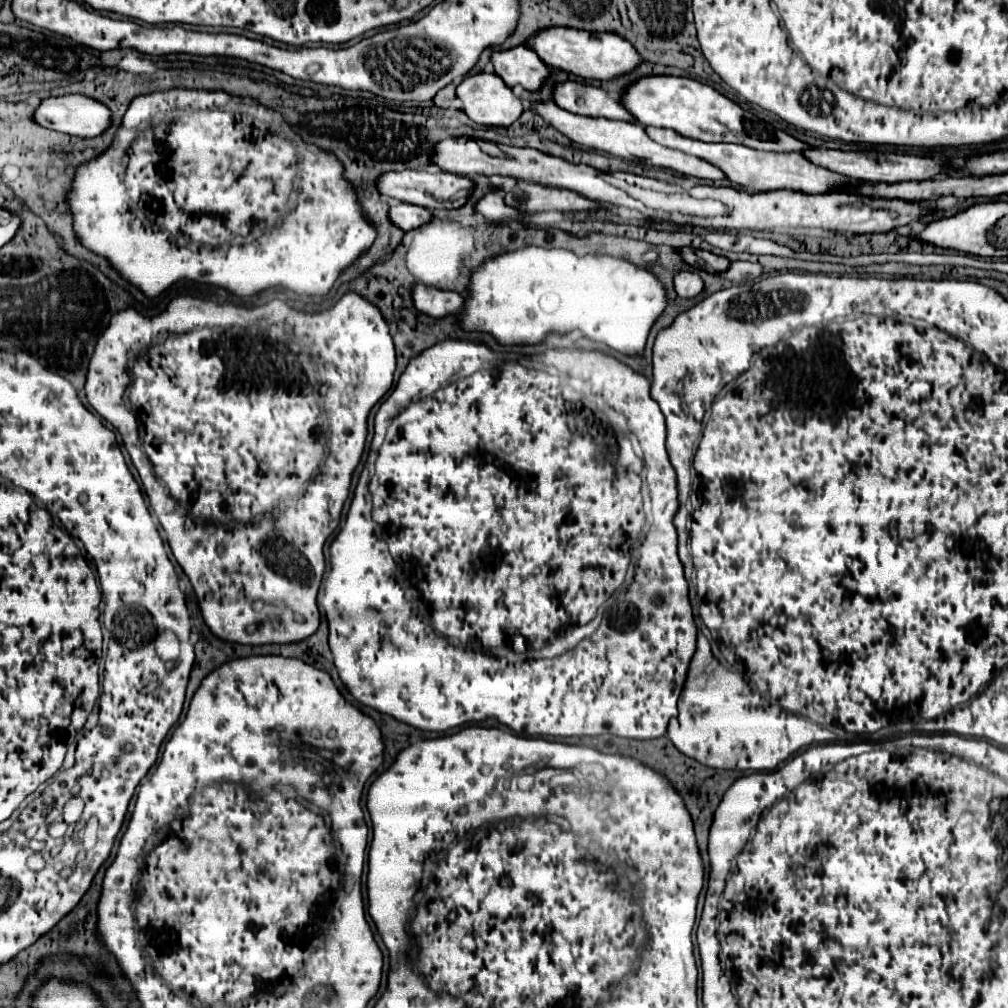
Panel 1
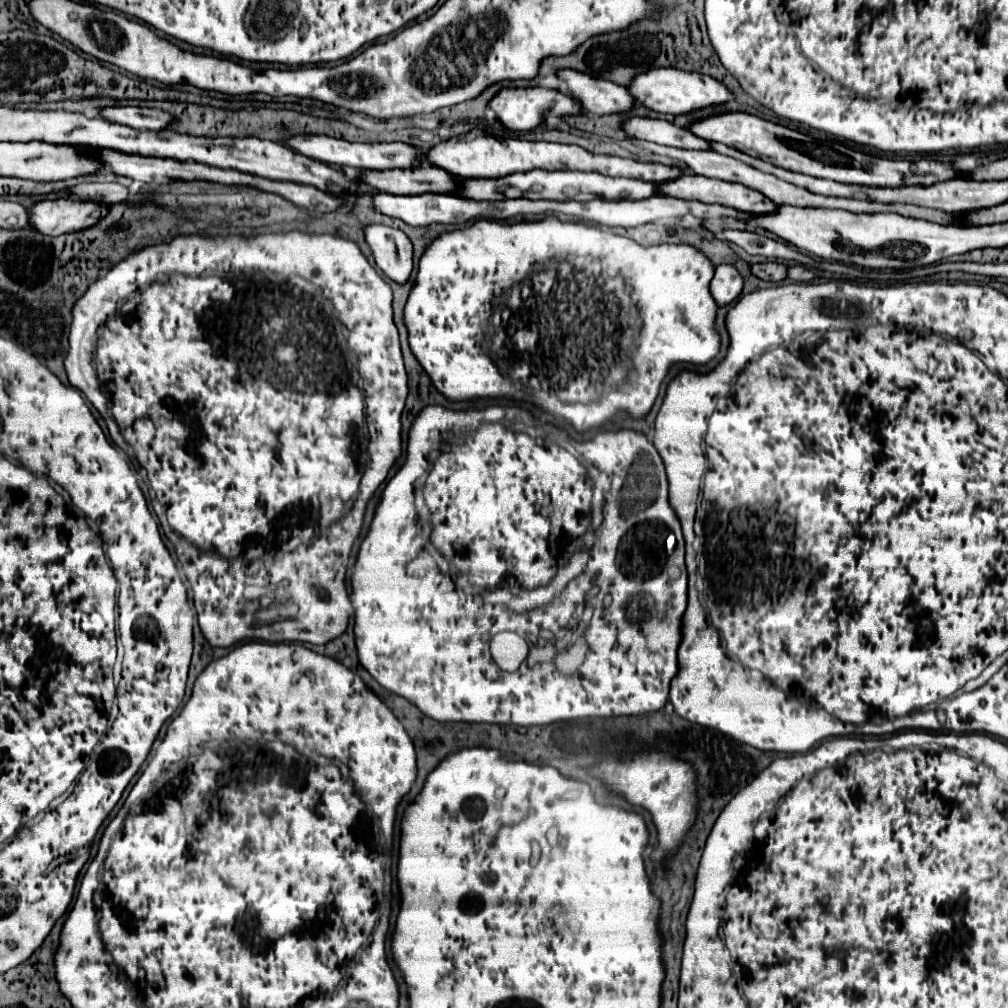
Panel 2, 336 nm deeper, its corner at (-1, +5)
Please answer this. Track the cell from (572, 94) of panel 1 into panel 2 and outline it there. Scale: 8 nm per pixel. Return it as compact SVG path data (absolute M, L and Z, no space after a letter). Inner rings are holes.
M628 116L624 122L624 128L630 136L638 140L648 140L662 146L672 148L684 148L684 150L710 150L708 142L698 138L686 128L678 128L666 120L652 120L642 116Z

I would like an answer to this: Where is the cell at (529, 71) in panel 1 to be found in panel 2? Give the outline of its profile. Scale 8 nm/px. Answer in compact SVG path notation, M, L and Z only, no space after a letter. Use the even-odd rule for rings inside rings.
M560 70L558 78L568 84L568 94L576 96L590 116L628 116L638 106L638 100L628 92L628 88L616 86L608 80L584 76L582 72L572 70Z

